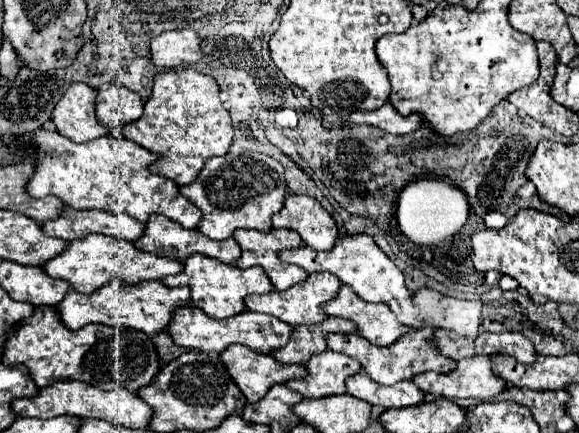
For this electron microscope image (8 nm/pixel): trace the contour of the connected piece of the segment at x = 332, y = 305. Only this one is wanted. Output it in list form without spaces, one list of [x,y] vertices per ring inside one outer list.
[[[351,286],[339,288],[337,296],[323,304],[323,312],[329,316],[339,316],[353,320],[357,332],[375,346],[389,346],[409,328],[399,324],[387,304],[371,304],[361,300]]]

